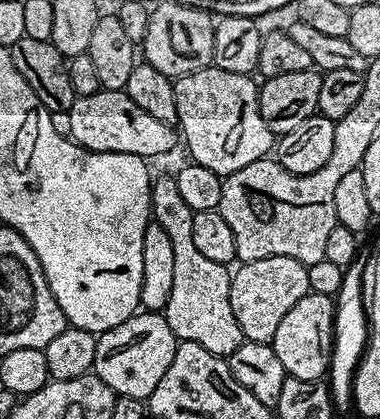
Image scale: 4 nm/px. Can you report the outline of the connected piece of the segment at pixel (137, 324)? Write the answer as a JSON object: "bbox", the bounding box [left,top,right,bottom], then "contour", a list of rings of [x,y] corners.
{"bbox":[93,310,179,400],"contour":[[[139,310],[128,317],[128,321],[120,321],[116,329],[108,329],[103,335],[97,336],[93,374],[104,381],[104,385],[108,385],[115,396],[149,400],[152,389],[156,389],[168,365],[172,365],[172,357],[176,357],[179,342],[172,333],[165,314]]]}

